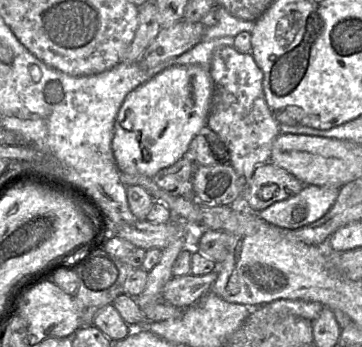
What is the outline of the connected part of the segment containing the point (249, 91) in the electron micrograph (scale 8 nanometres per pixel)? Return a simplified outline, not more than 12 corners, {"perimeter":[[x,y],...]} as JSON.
{"perimeter":[[234,46],[213,53],[206,126],[229,152],[241,203],[282,127],[264,74]]}

